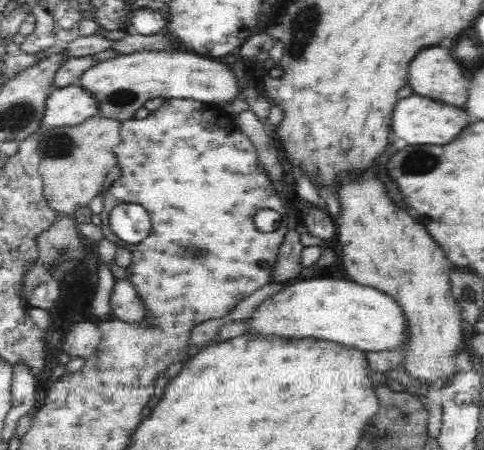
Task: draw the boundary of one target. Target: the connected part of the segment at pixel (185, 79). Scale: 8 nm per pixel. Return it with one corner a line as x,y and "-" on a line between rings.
146,49
145,51
121,54
116,58
110,58
110,60
98,60
78,76
75,84
94,99
100,116
118,120
120,123
126,119
133,119
136,111
142,108
150,98
198,100
214,105
218,102
220,104
232,102
241,91
240,83
226,63
194,54
185,49
174,51

